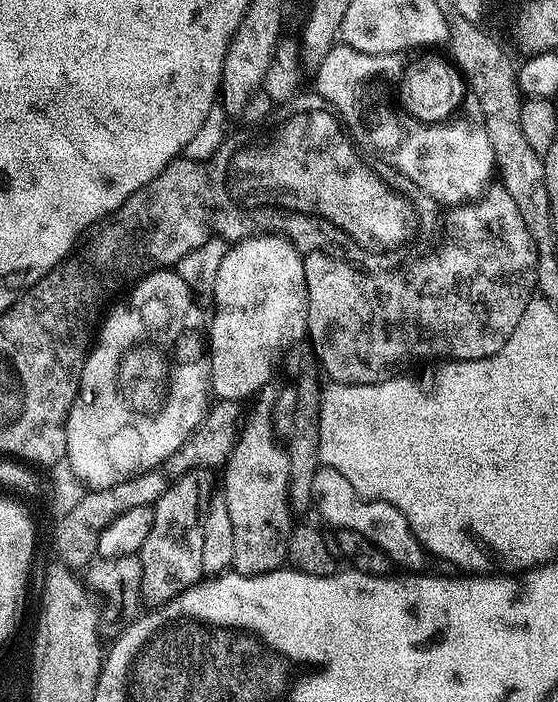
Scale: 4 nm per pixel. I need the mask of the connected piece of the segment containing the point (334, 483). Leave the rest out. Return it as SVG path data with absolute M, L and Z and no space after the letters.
M319 470L314 474L313 494L318 498L318 506L320 502L320 516L328 524L333 524L333 529L354 530L358 534L362 534L362 538L369 540L374 546L378 546L378 550L382 550L382 554L386 554L386 558L393 565L396 564L400 570L420 570L426 559L426 553L422 545L418 542L418 538L414 534L414 530L410 530L410 522L406 522L406 514L402 514L402 510L398 510L398 506L394 506L390 502L382 502L381 500L365 500L352 489L350 482L344 480L342 474L331 470Z

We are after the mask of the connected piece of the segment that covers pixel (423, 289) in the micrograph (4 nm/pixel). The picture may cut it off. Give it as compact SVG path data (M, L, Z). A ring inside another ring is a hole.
M502 186L491 187L479 200L456 206L447 214L450 225L450 239L445 249L431 254L426 261L411 263L401 267L401 272L392 272L389 276L362 276L354 272L346 263L327 256L328 252L321 250L309 252L304 256L304 273L306 274L306 290L308 291L308 331L307 339L312 339L311 351L316 351L320 359L319 367L329 381L338 384L378 384L381 380L391 380L393 375L401 371L400 364L407 360L416 360L419 356L440 356L436 358L451 358L453 360L477 360L498 354L502 346L506 346L506 338L514 334L518 322L522 322L522 310L526 310L529 300L537 291L536 286L536 249L532 247L530 230L526 230L526 222L522 222L522 214L518 214L518 206L514 206L514 198L506 194Z

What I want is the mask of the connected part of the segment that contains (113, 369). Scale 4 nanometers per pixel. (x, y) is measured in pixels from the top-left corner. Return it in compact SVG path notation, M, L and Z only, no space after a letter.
M175 270L151 272L144 279L136 281L127 296L128 300L121 299L119 302L113 303L103 317L95 341L84 363L82 378L80 379L80 392L70 410L68 425L66 426L66 446L68 447L66 459L70 462L74 474L78 474L81 485L92 490L112 488L116 483L126 482L127 479L132 479L136 475L159 467L160 464L166 462L166 458L174 454L190 438L192 432L204 420L210 407L210 369L205 332L206 316L200 313L200 308L196 305L198 303L197 297L186 286L186 282L182 282L182 278Z

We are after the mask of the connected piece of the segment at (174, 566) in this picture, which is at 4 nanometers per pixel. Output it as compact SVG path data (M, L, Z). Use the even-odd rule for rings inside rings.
M192 469L173 481L154 505L154 526L150 526L150 534L146 537L146 542L142 542L138 553L142 562L138 583L140 583L140 592L144 595L148 606L159 606L170 602L178 594L190 590L205 579L206 573L202 566L202 526L204 525L204 512L208 509L210 498L214 495L212 476L213 473L209 469Z

